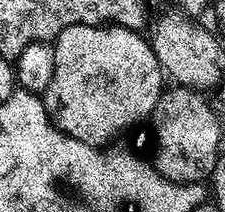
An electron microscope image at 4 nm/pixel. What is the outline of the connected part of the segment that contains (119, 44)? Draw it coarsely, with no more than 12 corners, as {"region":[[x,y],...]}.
{"region":[[64,27],[50,122],[106,147],[153,114],[164,74],[139,30]]}

